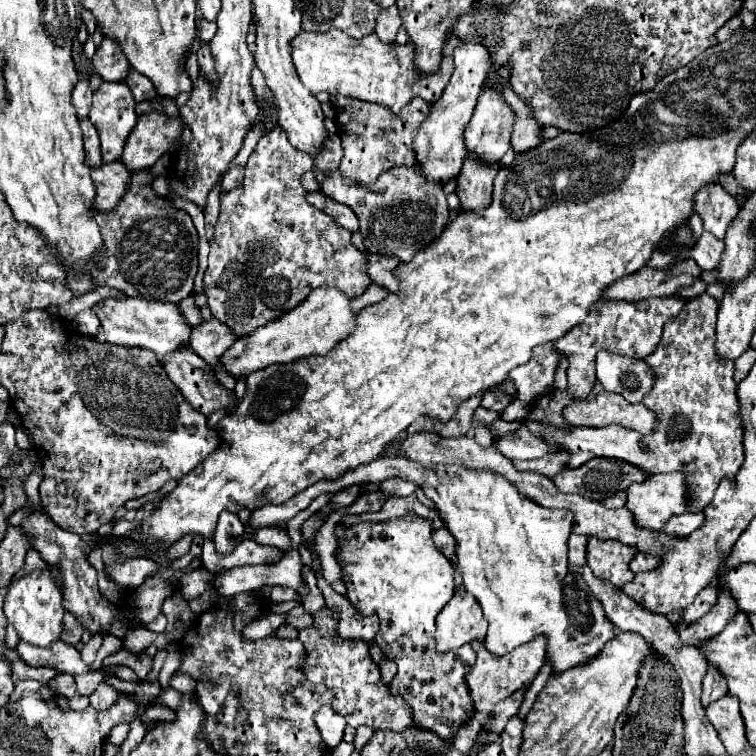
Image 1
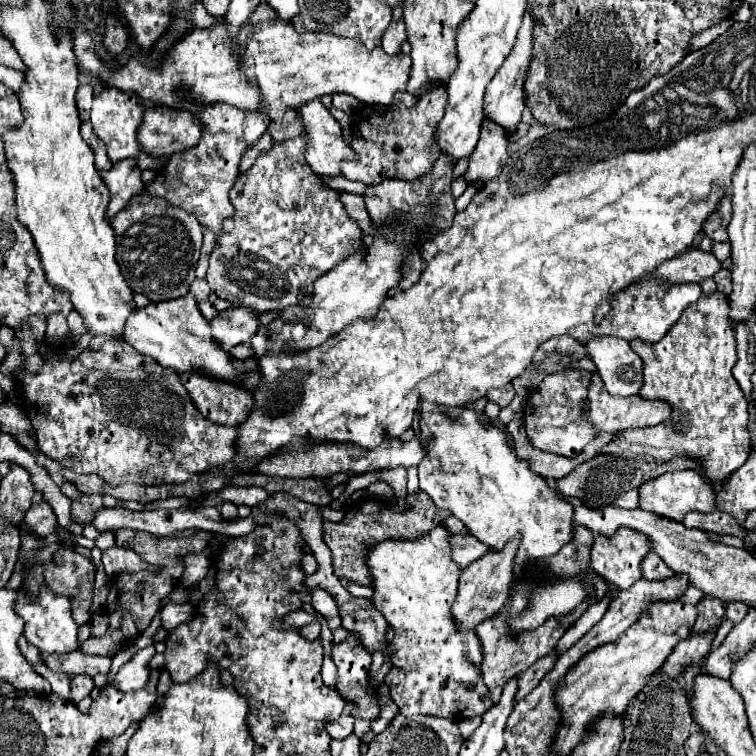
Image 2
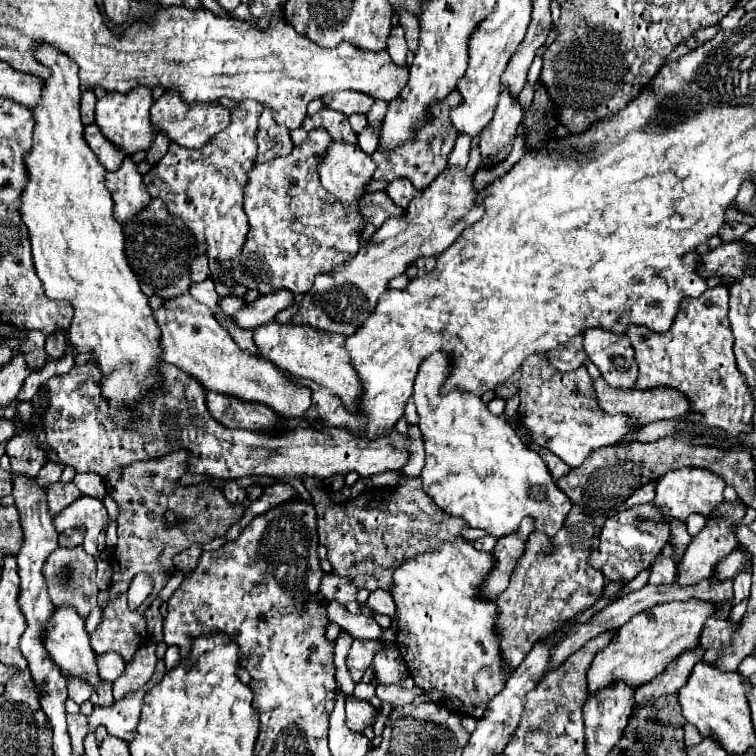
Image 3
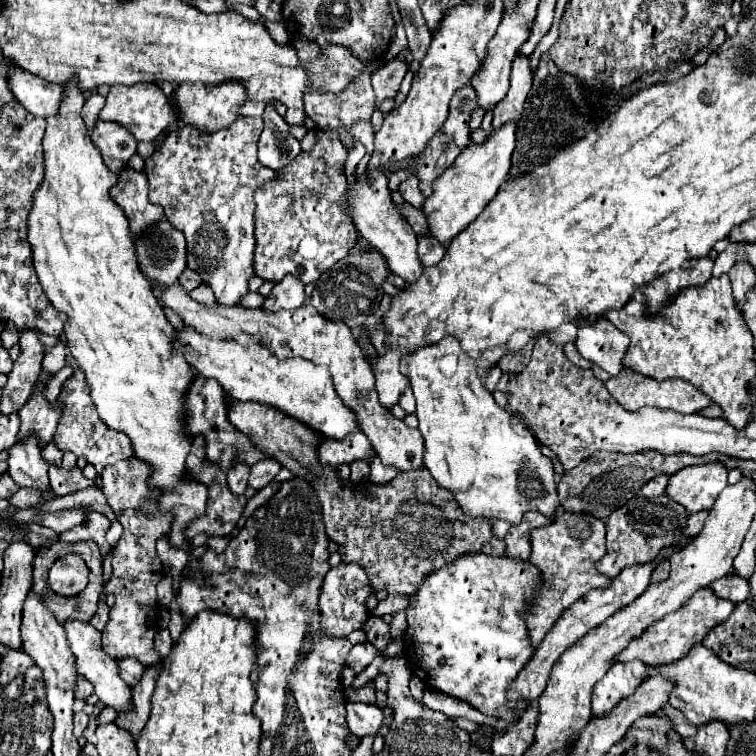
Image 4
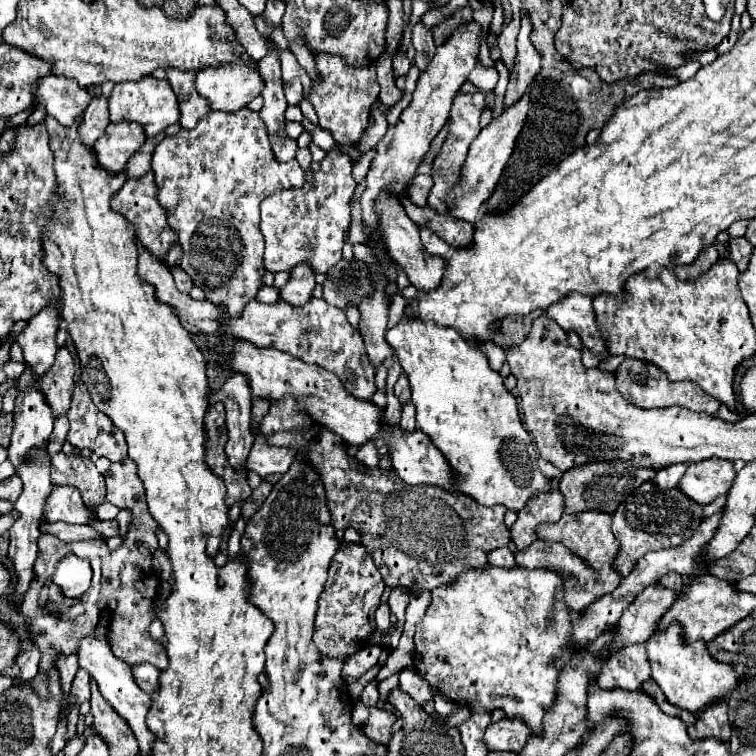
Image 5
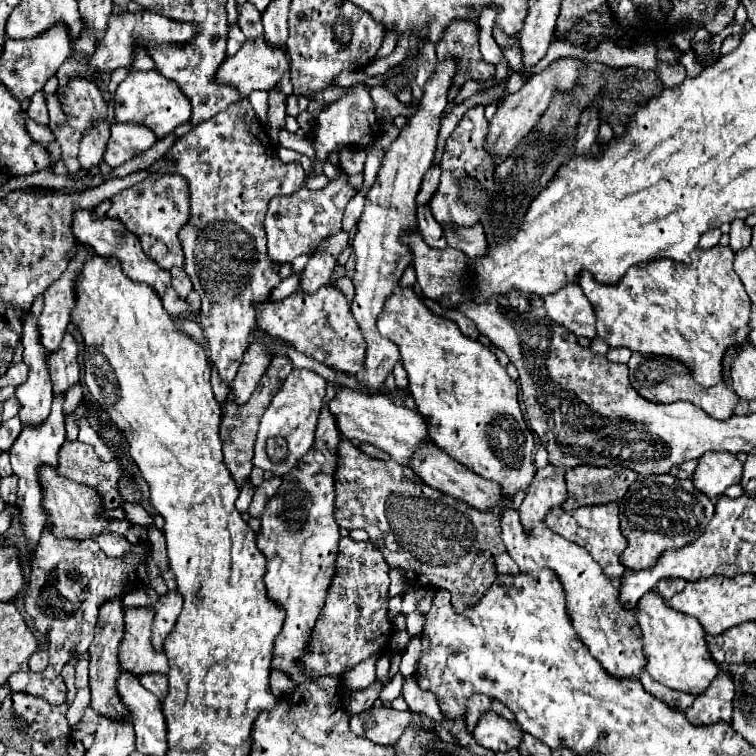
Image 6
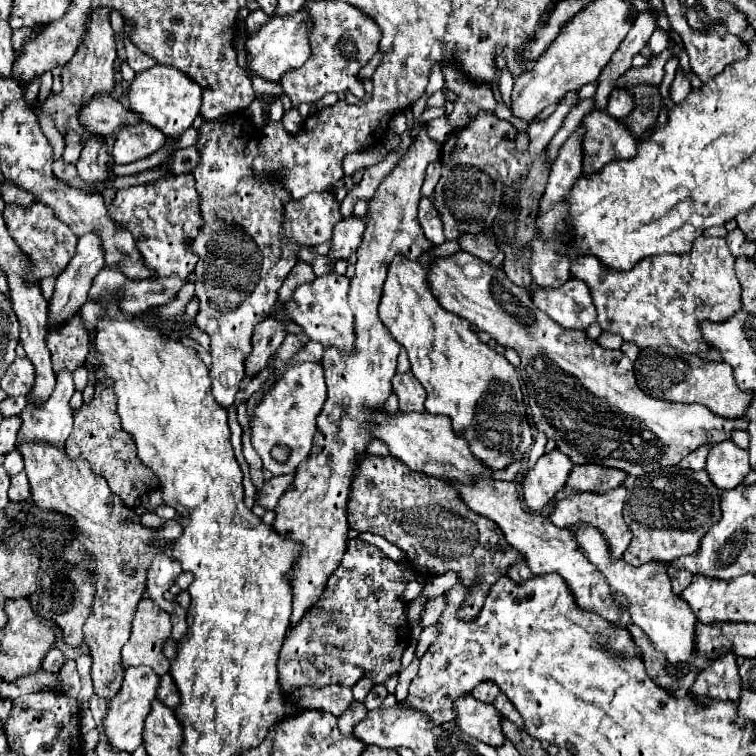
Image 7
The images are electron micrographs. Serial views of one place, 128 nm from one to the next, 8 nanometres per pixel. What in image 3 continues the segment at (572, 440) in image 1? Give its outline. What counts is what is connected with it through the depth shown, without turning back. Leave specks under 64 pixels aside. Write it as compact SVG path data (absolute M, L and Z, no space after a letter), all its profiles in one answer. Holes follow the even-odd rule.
M724 284L708 288L700 298L682 300L680 312L672 322L672 328L664 334L652 332L650 328L630 324L626 328L626 336L632 342L634 358L638 362L640 374L636 378L636 388L656 388L670 386L684 392L692 400L692 410L704 414L700 420L702 426L720 428L728 436L714 438L706 436L702 440L692 440L692 432L698 426L684 426L680 436L692 444L718 444L718 446L734 446L738 442L740 432L752 430L752 414L754 414L754 396L748 388L742 372L736 366L734 358L734 336L728 324L728 288Z

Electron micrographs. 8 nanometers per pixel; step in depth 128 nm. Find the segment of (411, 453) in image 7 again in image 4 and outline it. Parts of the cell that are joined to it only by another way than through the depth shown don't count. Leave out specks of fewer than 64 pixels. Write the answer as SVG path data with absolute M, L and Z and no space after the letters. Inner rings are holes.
M186 326L178 332L174 352L182 352L188 364L192 364L198 374L216 378L218 384L240 402L254 400L260 404L268 404L300 420L302 424L316 428L316 432L324 432L326 438L342 440L352 432L360 432L356 414L340 400L334 390L332 376L324 366L312 364L304 358L280 360L270 348L256 342L240 346L232 340L212 340L196 332L192 326Z

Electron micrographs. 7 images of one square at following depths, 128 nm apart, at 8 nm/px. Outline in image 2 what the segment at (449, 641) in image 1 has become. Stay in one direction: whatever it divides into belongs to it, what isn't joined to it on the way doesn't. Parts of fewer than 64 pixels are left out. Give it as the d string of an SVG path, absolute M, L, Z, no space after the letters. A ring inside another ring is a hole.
M514 536L502 550L488 550L482 558L462 570L458 596L452 610L458 628L476 628L482 620L500 612L500 608L508 600L508 586L514 582L514 558L518 552L518 544L520 536Z

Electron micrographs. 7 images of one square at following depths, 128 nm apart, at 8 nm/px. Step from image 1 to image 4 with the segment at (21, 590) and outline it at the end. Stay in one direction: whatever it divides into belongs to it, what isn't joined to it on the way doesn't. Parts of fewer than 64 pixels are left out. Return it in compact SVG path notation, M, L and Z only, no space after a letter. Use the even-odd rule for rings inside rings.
M68 622L64 628L66 628L70 650L76 656L76 670L78 670L80 676L86 676L92 682L98 700L104 706L114 708L116 714L124 714L124 712L132 710L134 708L132 706L132 688L120 678L120 668L118 668L116 660L110 658L104 652L104 648L102 648L102 634L92 624L84 624L84 622Z

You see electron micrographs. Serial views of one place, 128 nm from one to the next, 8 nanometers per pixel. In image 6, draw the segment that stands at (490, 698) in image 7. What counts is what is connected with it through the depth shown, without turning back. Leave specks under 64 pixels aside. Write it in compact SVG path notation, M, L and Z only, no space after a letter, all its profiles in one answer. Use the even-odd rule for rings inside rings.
M472 694L468 698L468 704L466 704L466 724L468 724L468 730L472 730L476 726L476 720L480 718L480 712L486 712L490 710L490 698L484 696L484 694Z

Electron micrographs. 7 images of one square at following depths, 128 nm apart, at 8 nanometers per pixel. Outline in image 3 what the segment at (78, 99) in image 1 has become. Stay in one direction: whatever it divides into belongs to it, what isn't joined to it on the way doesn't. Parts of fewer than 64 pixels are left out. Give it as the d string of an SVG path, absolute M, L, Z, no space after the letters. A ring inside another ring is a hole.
M88 90L88 92L82 94L82 124L84 126L88 126L88 124L94 122L96 102L98 102L98 98L96 98L96 94L92 90Z

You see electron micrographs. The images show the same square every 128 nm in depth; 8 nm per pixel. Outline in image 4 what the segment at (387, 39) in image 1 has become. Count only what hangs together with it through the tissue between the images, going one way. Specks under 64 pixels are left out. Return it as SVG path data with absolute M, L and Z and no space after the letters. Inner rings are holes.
M408 68L408 71L404 77L404 80L402 81L402 84L400 85L400 90L398 91L398 94L395 98L395 105L398 107L404 100L406 99L406 96L408 95L408 92L411 88L411 84L414 78L414 73L410 68Z

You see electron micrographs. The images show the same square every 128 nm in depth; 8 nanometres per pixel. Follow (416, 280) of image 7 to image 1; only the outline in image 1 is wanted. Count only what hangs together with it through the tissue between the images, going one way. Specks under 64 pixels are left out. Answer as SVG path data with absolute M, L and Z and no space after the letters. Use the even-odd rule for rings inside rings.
M376 458L360 468L348 470L346 476L338 480L324 480L320 484L314 484L312 488L298 492L284 504L266 504L264 508L258 508L256 512L250 514L248 526L258 530L266 526L274 526L278 522L288 522L292 520L300 510L308 508L310 502L324 494L324 492L340 492L346 490L354 484L380 484L386 478L400 476L404 480L410 480L424 488L426 496L436 504L440 510L440 516L446 522L446 528L454 534L458 542L458 566L464 578L464 588L476 596L484 610L484 618L488 620L488 634L486 634L486 648L502 656L506 652L512 652L516 646L532 640L538 634L548 636L548 660L554 666L554 672L564 672L576 664L588 662L592 656L596 656L602 646L612 640L616 634L614 624L604 616L604 610L600 608L600 602L592 596L588 584L580 576L568 576L568 538L572 534L574 526L574 514L570 510L552 510L536 504L528 496L520 494L518 488L500 476L498 472L476 472L468 470L464 466L418 466L418 464L408 464L408 462L396 462L396 458Z

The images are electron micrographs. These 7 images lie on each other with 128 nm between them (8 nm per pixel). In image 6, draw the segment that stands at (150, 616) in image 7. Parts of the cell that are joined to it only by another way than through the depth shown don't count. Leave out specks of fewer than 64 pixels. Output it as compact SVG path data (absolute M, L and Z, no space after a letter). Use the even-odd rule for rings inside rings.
M148 606L126 608L124 622L126 622L126 634L118 652L122 670L138 676L152 672L166 674L168 660L160 660L158 652L152 648L152 624L154 624L152 608Z

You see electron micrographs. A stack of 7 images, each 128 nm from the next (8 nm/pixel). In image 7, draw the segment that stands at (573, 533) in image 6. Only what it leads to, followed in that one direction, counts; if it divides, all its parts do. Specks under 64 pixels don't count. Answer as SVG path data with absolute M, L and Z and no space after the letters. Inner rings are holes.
M620 484L618 488L604 492L604 494L594 494L594 492L580 492L580 494L572 494L560 502L556 502L556 508L550 516L552 524L556 524L558 528L568 528L572 524L592 524L596 528L600 528L600 532L604 532L610 548L612 548L612 556L620 558L624 554L624 550L628 548L630 540L632 540L632 532L626 528L624 518L622 518L622 508L624 508L624 498L626 498L626 486Z

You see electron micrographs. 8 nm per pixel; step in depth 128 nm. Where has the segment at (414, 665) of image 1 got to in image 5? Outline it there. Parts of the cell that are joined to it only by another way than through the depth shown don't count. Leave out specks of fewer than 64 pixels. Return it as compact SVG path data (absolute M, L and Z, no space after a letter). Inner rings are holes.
M494 568L472 570L460 574L452 586L432 590L432 604L422 618L414 636L416 656L432 656L442 664L442 694L468 710L502 708L508 718L520 718L534 732L542 732L542 718L556 702L556 684L560 670L580 654L572 644L572 618L566 602L556 598L556 590L564 588L564 578L552 570Z

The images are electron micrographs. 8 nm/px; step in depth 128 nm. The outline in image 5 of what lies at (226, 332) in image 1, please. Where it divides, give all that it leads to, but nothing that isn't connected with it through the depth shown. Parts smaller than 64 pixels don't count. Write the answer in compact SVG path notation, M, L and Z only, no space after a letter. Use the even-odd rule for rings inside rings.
M304 262L304 264L298 264L296 268L292 268L290 280L282 288L280 296L282 296L282 300L290 302L292 306L302 306L312 298L314 286L316 286L316 272L308 262Z

